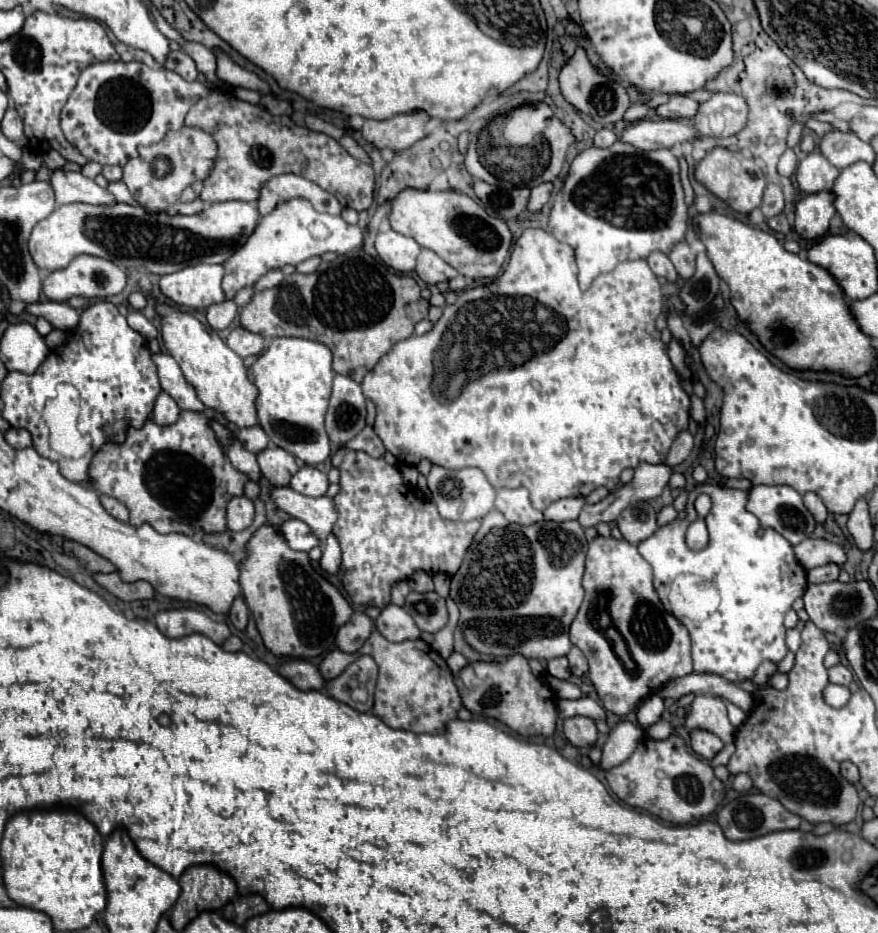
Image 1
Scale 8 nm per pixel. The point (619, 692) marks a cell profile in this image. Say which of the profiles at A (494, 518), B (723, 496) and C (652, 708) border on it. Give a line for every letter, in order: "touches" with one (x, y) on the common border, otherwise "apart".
A: touches (583, 594)
B: touches (652, 579)
C: touches (641, 700)

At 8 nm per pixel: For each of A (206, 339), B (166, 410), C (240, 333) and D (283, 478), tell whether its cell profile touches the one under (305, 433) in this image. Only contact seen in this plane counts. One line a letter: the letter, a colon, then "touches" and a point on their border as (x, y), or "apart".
A: touches (256, 397)
B: apart
C: touches (265, 348)
D: touches (288, 452)

